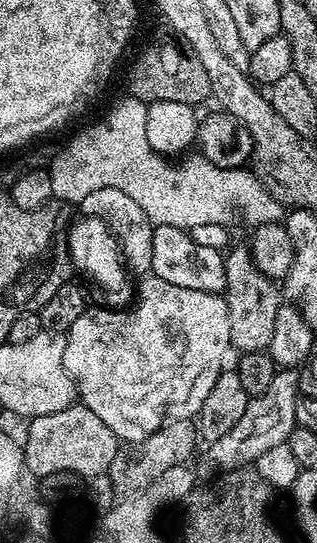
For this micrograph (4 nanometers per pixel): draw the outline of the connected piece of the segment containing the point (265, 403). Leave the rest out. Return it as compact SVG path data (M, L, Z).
M295 369L278 370L266 393L251 397L237 425L225 437L207 445L204 454L214 454L214 466L220 467L226 473L253 465L271 447L285 443L297 427L299 394L299 373Z

